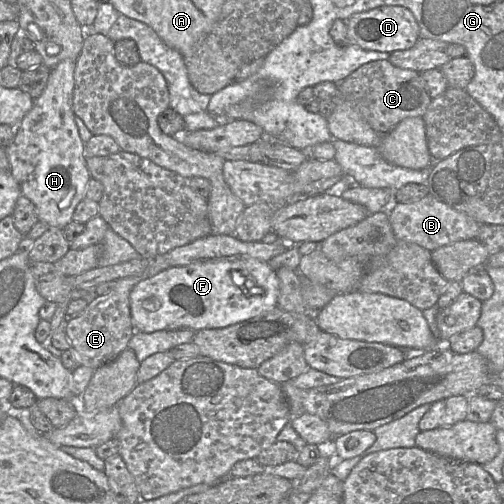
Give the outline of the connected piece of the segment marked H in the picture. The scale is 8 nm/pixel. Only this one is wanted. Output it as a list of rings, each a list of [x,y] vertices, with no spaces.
[[[65,59],[50,70],[44,91],[34,100],[31,110],[16,127],[14,139],[6,147],[10,172],[19,183],[22,194],[34,204],[39,221],[46,223],[49,227],[62,230],[73,221],[73,213],[85,198],[85,191],[91,178],[86,164],[85,143],[80,138],[75,123],[76,115],[73,111],[75,62]]]

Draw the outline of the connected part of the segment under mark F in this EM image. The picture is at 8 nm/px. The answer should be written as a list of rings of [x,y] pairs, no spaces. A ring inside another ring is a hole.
[[[254,258],[208,260],[171,267],[140,281],[130,293],[130,310],[135,331],[191,329],[196,332],[254,318],[277,307],[279,295],[277,271],[268,262]],[[236,261],[244,262],[245,277],[236,274]],[[250,277],[255,284],[248,283]]]

